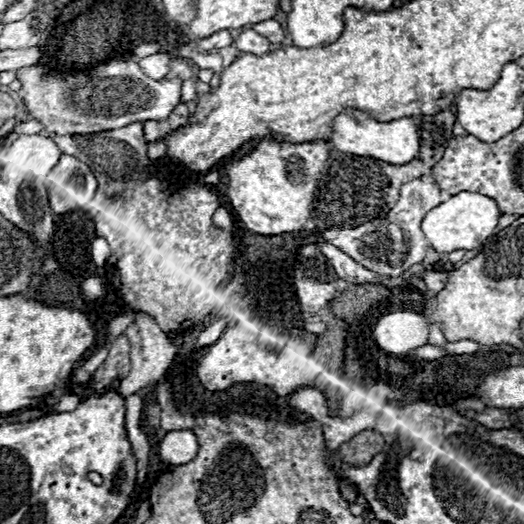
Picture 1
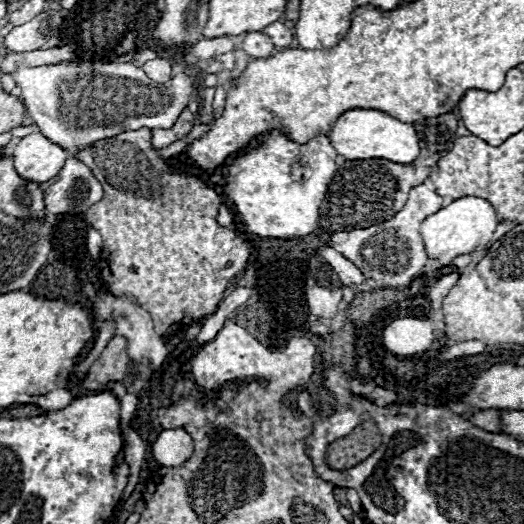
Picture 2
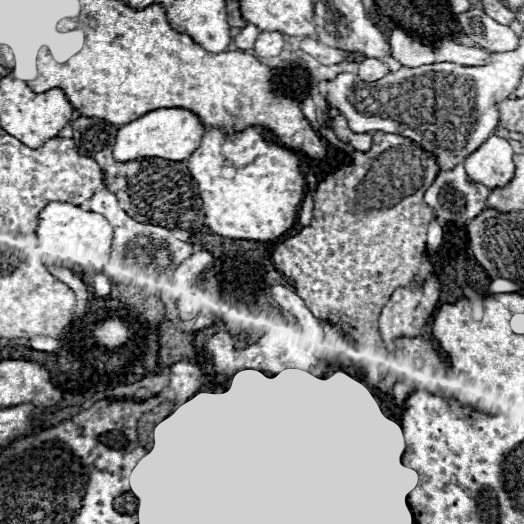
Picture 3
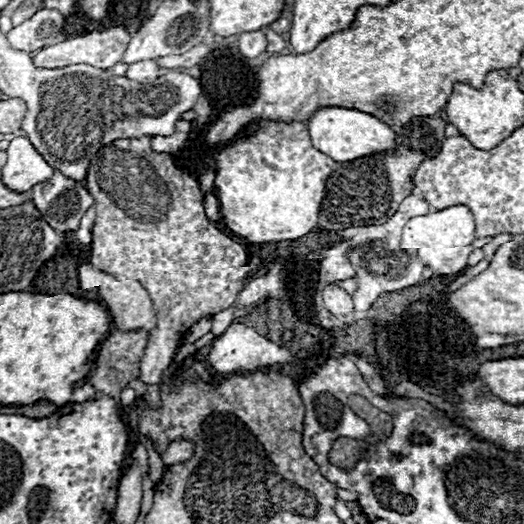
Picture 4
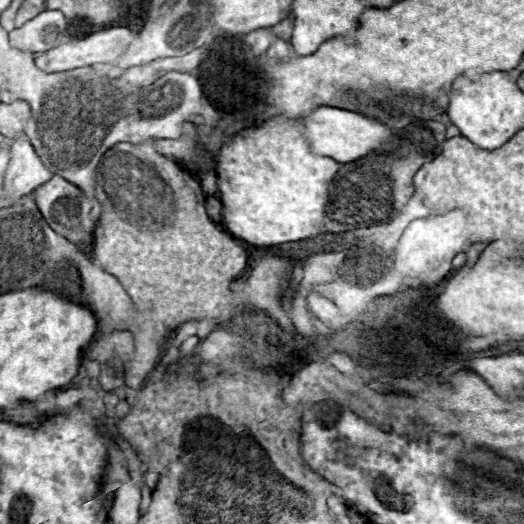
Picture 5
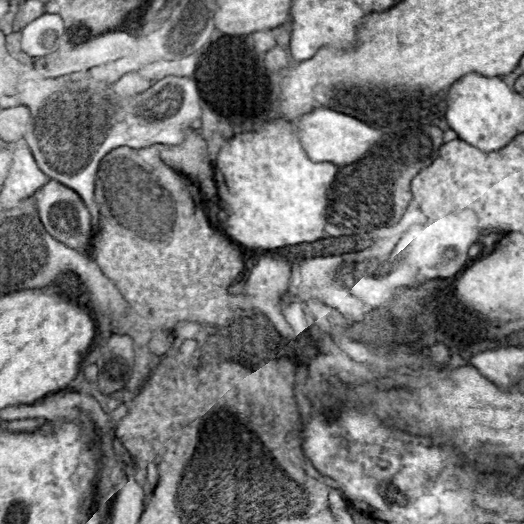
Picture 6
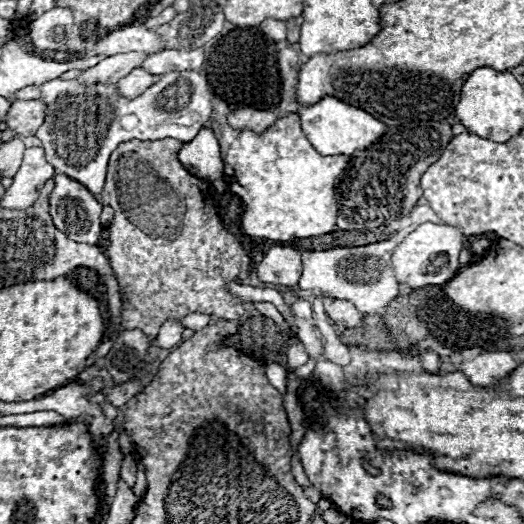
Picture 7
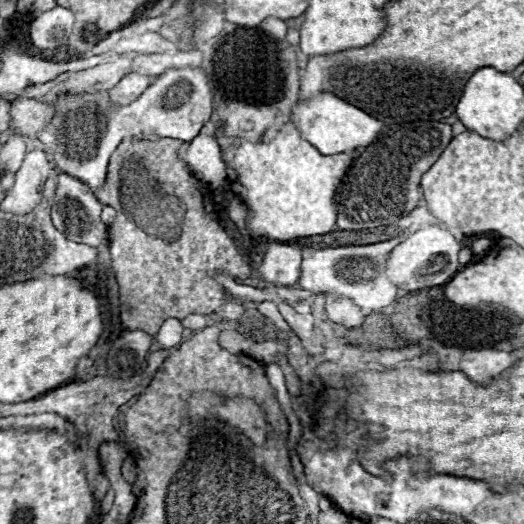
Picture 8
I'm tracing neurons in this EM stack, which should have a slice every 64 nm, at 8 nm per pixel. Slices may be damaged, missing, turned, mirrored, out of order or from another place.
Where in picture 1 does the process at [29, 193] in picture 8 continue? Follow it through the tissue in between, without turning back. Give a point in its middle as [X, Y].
[36, 157]

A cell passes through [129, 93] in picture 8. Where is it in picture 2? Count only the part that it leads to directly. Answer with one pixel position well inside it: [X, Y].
[159, 70]

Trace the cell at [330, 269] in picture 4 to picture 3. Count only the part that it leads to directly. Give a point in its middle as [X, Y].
[190, 270]

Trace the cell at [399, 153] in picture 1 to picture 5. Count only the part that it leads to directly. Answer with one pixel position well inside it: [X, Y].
[345, 136]

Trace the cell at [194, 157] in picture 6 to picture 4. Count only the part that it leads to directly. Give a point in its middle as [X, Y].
[176, 142]

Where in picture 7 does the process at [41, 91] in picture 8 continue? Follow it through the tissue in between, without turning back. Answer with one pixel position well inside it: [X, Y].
[30, 93]

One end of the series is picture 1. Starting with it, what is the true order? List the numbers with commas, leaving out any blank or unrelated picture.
1, 2, 3, 4, 5, 6, 7, 8

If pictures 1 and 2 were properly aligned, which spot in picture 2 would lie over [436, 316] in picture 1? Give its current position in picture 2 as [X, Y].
[440, 319]

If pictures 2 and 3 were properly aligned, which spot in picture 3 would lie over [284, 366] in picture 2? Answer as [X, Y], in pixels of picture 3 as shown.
[235, 365]

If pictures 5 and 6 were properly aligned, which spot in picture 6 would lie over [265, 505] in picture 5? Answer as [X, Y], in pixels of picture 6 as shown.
[267, 501]

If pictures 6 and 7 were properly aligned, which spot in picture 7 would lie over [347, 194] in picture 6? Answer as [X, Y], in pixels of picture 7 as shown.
[356, 187]

